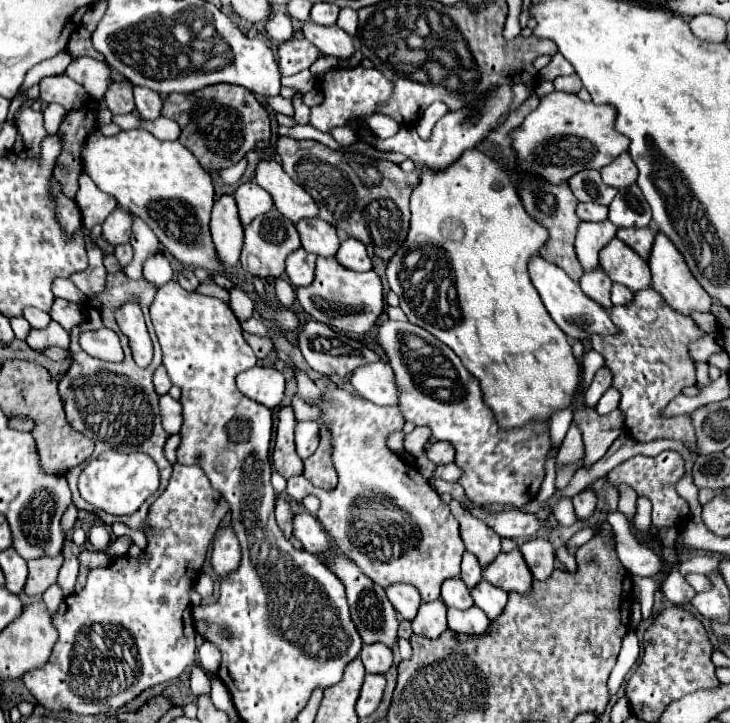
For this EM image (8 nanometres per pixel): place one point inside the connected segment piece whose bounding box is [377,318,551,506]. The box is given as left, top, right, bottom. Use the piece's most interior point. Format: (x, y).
(498, 467)

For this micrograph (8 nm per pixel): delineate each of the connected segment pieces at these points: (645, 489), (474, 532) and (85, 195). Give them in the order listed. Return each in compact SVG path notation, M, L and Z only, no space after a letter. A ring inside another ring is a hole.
M665 450L655 458L649 458L649 456L633 456L633 458L629 458L621 466L617 466L613 472L609 472L607 480L613 486L619 486L621 482L625 482L639 496L649 498L651 504L653 504L653 512L651 512L653 526L663 528L663 526L669 526L669 524L679 524L681 526L681 524L685 524L689 520L689 504L675 490L675 484L683 476L685 476L685 462L683 462L681 454L673 452L673 450Z
M451 500L449 506L461 524L461 538L467 552L477 556L481 568L487 568L501 552L501 536L497 536L497 532L493 532L493 528L489 528L481 518L471 516L467 510L463 510L457 500Z
M83 172L79 176L79 192L77 192L77 206L81 210L81 218L83 218L83 228L91 230L97 224L103 224L105 218L117 208L117 200L113 200L113 196L101 192L93 180Z

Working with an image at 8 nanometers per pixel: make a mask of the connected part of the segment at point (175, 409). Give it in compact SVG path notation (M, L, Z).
M163 394L159 402L161 402L161 418L163 418L165 432L177 434L181 428L181 404L173 400L169 394Z

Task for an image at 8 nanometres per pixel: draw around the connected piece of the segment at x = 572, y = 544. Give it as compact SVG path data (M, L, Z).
M585 526L585 528L581 528L579 532L575 532L563 546L567 548L579 548L581 544L585 544L587 540L591 540L593 538L593 530L589 528L589 526Z

